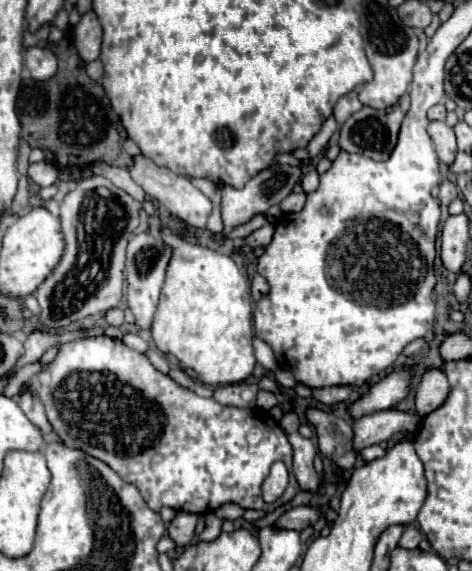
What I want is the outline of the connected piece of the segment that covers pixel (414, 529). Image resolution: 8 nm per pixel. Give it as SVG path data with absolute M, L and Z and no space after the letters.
M414 524L406 526L406 532L408 532L408 536L402 536L402 540L400 540L402 548L416 548L420 544L420 540L424 538L422 530L418 526L414 526Z

